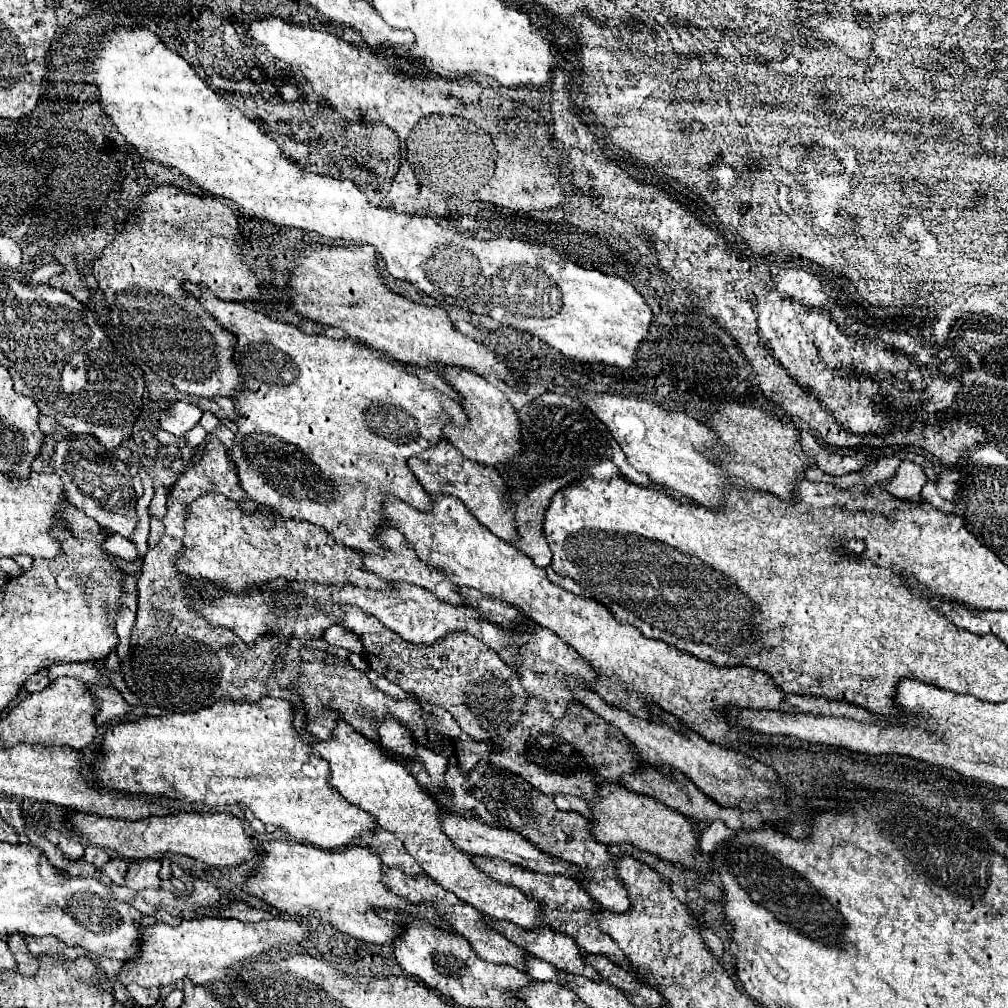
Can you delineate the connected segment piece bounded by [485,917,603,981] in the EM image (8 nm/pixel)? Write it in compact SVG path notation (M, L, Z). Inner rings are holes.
M487 917L485 921L489 921L489 925L495 927L497 931L503 931L503 935L509 941L517 945L525 945L525 949L531 955L545 959L571 975L581 975L593 981L603 981L599 971L585 963L585 953L581 953L579 945L569 935L551 931L549 927L535 931L535 929L521 929L511 921L493 921Z

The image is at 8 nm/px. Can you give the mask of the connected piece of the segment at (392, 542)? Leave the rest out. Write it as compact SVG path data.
M385 525L385 527L381 529L381 533L379 533L379 539L381 539L381 545L387 549L387 553L385 553L383 557L379 557L379 555L365 555L365 557L363 557L363 563L365 563L363 567L365 567L365 569L373 571L375 575L379 575L379 577L385 579L385 581L393 581L393 583L395 583L395 581L405 581L405 583L411 583L411 585L419 585L419 587L423 587L423 589L435 593L439 599L451 601L453 605L467 605L467 595L459 593L459 591L457 591L459 587L455 587L453 581L451 581L447 575L441 573L441 569L433 569L431 565L427 565L425 561L421 561L421 559L417 557L415 549L409 547L409 541L405 539L405 535L403 535L399 529Z

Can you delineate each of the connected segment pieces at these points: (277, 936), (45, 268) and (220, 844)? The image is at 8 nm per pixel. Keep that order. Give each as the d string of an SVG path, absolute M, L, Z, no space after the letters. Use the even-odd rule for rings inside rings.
M203 917L201 921L181 921L175 927L157 923L141 931L141 949L137 953L137 963L125 963L117 979L125 987L129 983L137 983L141 987L163 987L183 977L189 977L195 985L211 985L223 979L234 963L253 959L263 953L277 953L285 945L301 945L309 939L309 935L309 927L293 919L241 923L237 919Z
M57 261L44 263L33 272L31 285L41 285L41 283L47 284L53 275L59 275L61 272L63 273L63 269L64 267L61 263L57 263Z
M179 811L163 817L145 817L137 821L75 813L71 817L71 823L75 823L75 831L79 831L81 837L87 837L87 841L99 847L113 849L125 859L147 859L159 853L181 853L221 869L229 865L241 865L257 857L253 841L245 835L241 819L231 813Z

